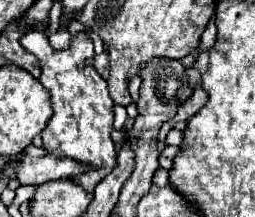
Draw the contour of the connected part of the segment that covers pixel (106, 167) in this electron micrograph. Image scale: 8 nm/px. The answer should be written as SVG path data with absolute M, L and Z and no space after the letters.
M30 28L20 38L20 44L28 52L38 56L42 66L40 82L48 90L52 100L54 114L42 132L44 148L48 154L68 156L82 164L94 166L94 170L88 170L78 178L74 178L74 182L80 184L86 192L92 192L94 186L104 178L104 174L112 172L112 168L116 166L116 146L110 138L112 120L114 120L114 114L112 114L114 102L108 94L106 82L92 68L92 64L88 64L88 60L94 56L92 40L84 32L78 32L70 40L70 46L66 50L54 50L50 46L48 36L42 30Z

